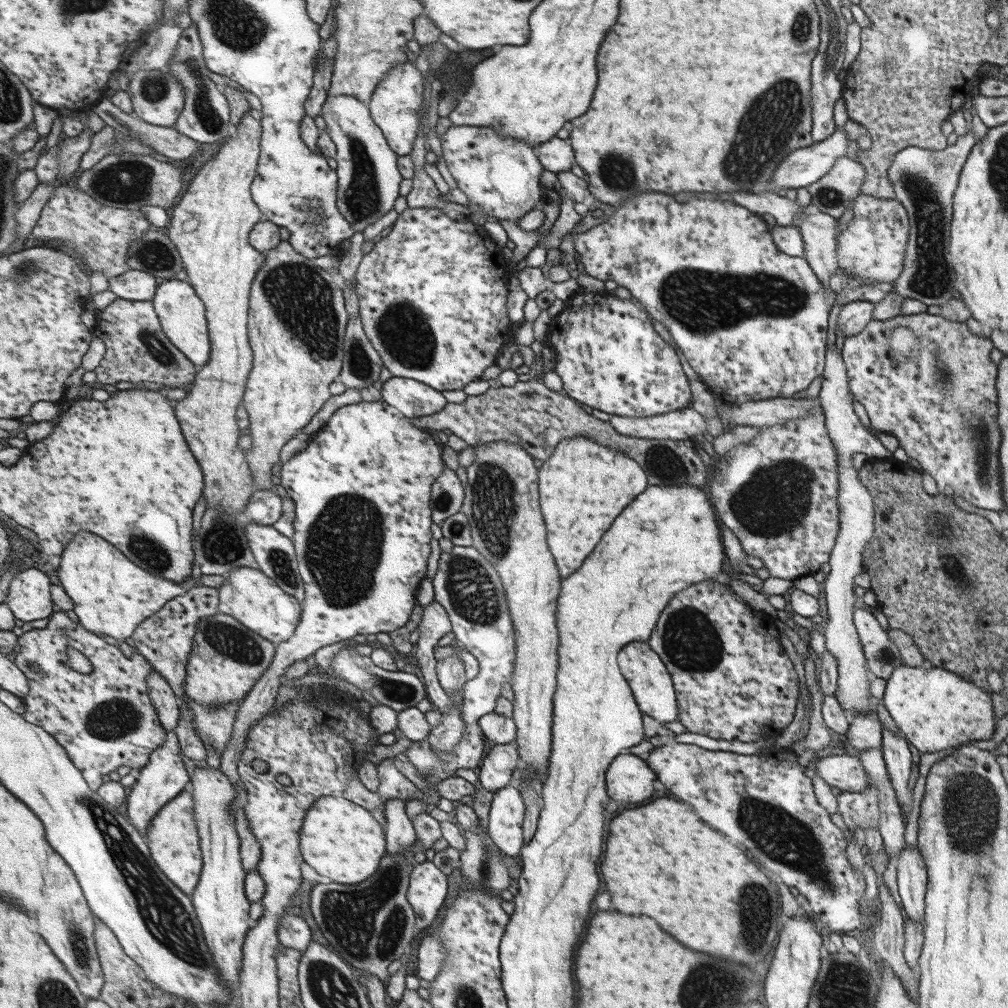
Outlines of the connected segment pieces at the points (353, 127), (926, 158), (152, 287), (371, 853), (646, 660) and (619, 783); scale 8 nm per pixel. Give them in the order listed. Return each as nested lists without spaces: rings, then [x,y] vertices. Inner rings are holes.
[[[349,94],[330,96],[322,116],[327,122],[327,132],[337,145],[339,164],[339,208],[355,232],[373,225],[394,209],[400,196],[402,173],[398,168],[398,156],[390,148],[382,128],[373,120],[364,101]]]
[[[972,129],[958,137],[956,144],[943,150],[924,150],[909,147],[894,156],[889,176],[893,180],[896,198],[908,210],[911,232],[907,244],[905,270],[892,283],[894,289],[887,291],[884,300],[875,303],[873,319],[890,320],[900,315],[905,298],[920,300],[927,306],[938,306],[956,298],[956,275],[949,258],[950,225],[952,222],[952,196],[942,192],[940,186],[959,186],[960,171],[971,155],[974,145]]]
[[[131,269],[110,280],[110,290],[118,298],[136,301],[153,301],[160,289],[162,280],[144,270]]]
[[[323,796],[315,802],[303,828],[302,844],[308,864],[340,884],[365,882],[378,871],[387,849],[384,830],[378,820],[368,809],[342,796]]]
[[[646,642],[629,643],[616,659],[616,665],[622,668],[634,696],[638,696],[638,704],[642,704],[642,712],[646,712],[648,716],[661,723],[677,720],[680,708],[678,708],[677,694],[674,694],[676,687],[673,685],[672,676],[664,668],[658,654],[650,650]]]
[[[622,753],[610,765],[607,776],[612,800],[622,804],[638,804],[654,794],[652,782],[656,780],[656,774],[650,770],[649,762]]]

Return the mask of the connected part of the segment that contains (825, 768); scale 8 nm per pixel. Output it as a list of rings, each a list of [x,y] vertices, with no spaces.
[[[828,756],[816,762],[818,776],[842,791],[860,792],[869,786],[868,773],[857,756]]]

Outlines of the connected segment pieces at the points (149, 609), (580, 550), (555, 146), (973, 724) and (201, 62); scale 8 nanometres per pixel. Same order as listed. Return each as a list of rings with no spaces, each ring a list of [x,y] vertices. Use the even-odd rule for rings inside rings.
[[[83,530],[65,550],[58,577],[75,600],[75,612],[81,624],[100,636],[108,635],[118,641],[133,638],[138,626],[160,612],[168,602],[184,596],[201,584],[197,578],[183,583],[158,576],[130,560],[122,549],[103,536]]]
[[[578,435],[569,439],[562,439],[557,444],[556,450],[543,461],[540,468],[540,506],[548,526],[548,544],[554,544],[554,556],[558,556],[558,564],[562,564],[562,572],[566,578],[576,572],[584,560],[590,556],[594,546],[600,542],[604,532],[610,528],[614,518],[632,502],[636,496],[642,494],[648,486],[644,470],[638,461],[626,456],[618,449],[610,448],[590,437]]]
[[[553,137],[546,143],[534,146],[534,154],[542,163],[543,170],[553,173],[562,172],[562,170],[570,170],[572,162],[574,162],[574,152],[572,146],[559,137]]]
[[[900,665],[894,669],[886,682],[883,703],[892,716],[899,731],[922,753],[936,753],[946,748],[960,747],[962,742],[988,740],[994,734],[994,712],[992,702],[986,692],[974,684],[962,680],[962,677],[942,667],[924,665],[922,667]]]
[[[196,22],[190,28],[185,29],[169,71],[175,74],[187,88],[187,105],[181,119],[177,122],[177,129],[182,134],[194,138],[198,143],[214,144],[220,140],[228,140],[238,130],[238,127],[232,124],[232,108],[230,108],[228,98],[224,95],[223,87],[212,78],[214,71],[208,66],[206,47]]]

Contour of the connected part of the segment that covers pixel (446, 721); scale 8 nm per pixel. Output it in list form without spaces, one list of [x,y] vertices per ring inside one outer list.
[[[454,704],[448,712],[440,712],[440,714],[441,723],[432,727],[427,741],[439,752],[450,752],[459,745],[462,735],[465,733],[465,724]]]

